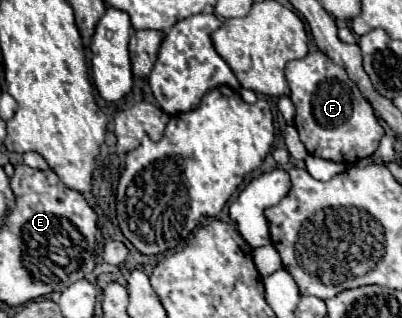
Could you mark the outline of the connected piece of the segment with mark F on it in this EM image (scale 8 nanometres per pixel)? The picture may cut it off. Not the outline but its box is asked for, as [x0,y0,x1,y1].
[285,50,383,164]

